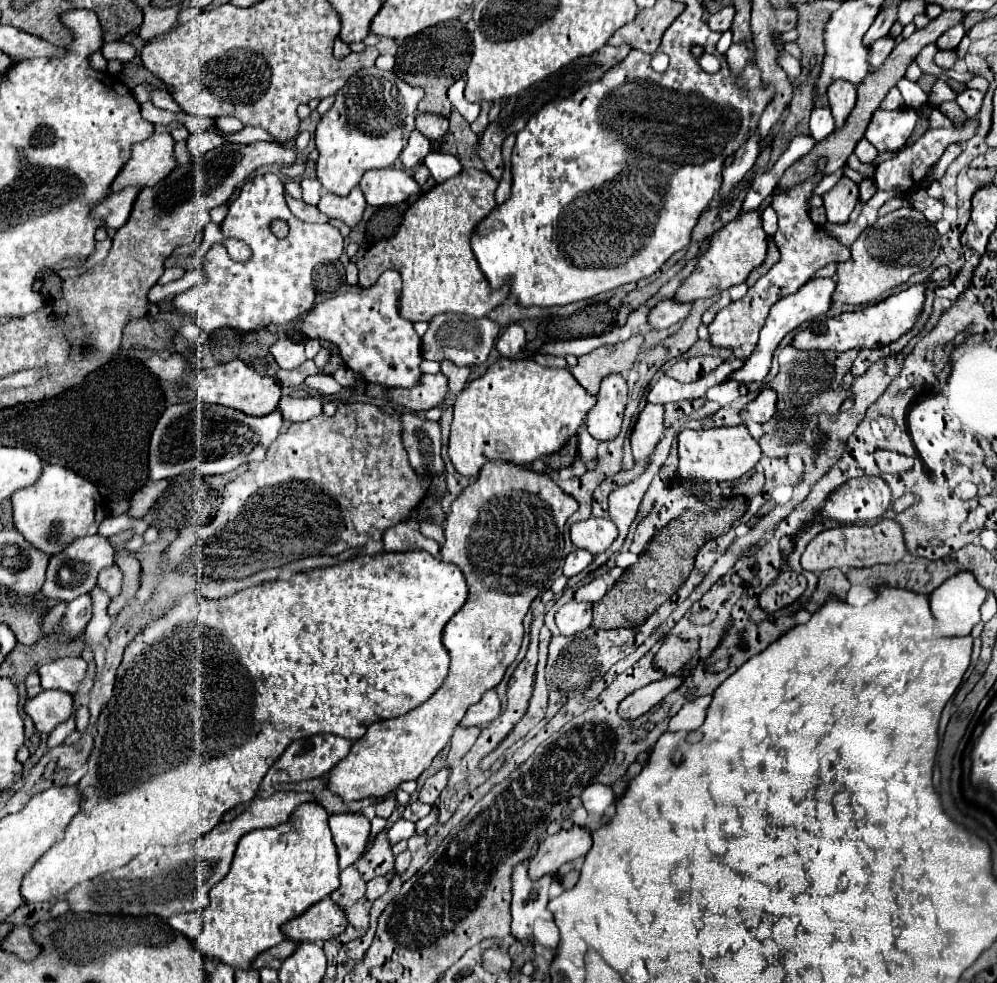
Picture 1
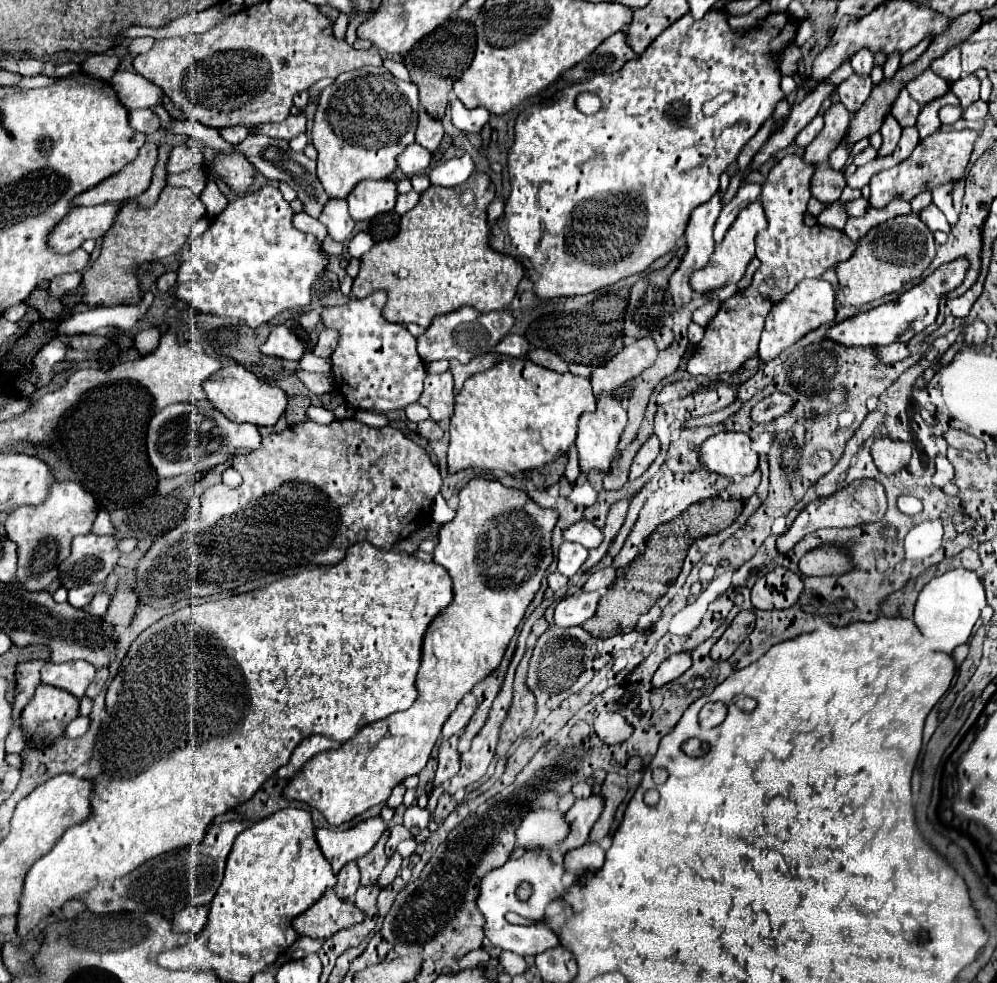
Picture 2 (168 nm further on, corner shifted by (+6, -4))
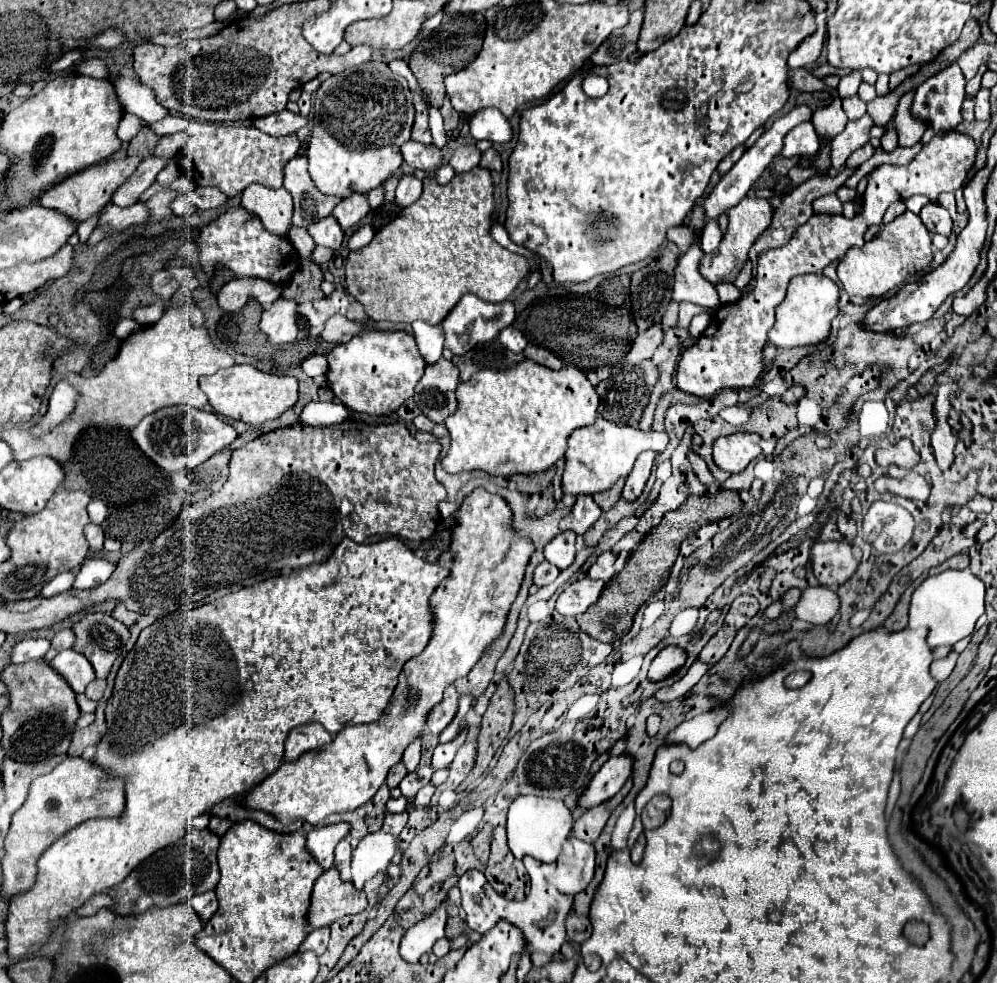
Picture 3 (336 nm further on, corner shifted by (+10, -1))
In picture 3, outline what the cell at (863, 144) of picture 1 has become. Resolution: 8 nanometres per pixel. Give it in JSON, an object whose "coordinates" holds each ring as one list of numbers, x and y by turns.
{"coordinates":[[869,142,863,144,861,148,857,148,857,150,847,158,847,166,849,166,849,168,857,168,857,166,863,164,865,160,869,160,873,152,875,152,875,148,873,148]]}

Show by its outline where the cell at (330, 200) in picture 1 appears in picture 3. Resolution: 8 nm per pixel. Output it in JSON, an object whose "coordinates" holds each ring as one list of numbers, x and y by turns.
{"coordinates":[[333,214,331,216,325,216,321,220,315,220,307,230,311,230,309,234,313,236,313,240,321,246,329,246,333,250,337,250,343,242,343,230,341,226,333,220]]}

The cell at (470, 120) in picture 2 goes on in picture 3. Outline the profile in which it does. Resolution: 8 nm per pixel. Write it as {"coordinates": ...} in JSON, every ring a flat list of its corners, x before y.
{"coordinates":[[483,108,467,118,469,132,475,140,491,140,491,142,509,142,511,126,507,118,497,108]]}

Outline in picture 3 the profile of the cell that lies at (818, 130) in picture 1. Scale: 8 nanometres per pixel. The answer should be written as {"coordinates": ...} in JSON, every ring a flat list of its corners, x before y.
{"coordinates":[[811,120,801,122,797,128,793,128,785,136,785,144,781,154,791,158,791,156,813,156,819,150,819,136,815,132,815,126]]}

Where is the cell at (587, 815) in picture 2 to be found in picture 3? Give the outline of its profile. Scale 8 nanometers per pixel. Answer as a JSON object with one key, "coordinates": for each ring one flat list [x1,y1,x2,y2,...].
{"coordinates":[[611,756,601,770,591,778,589,786,579,794,577,806,579,808,595,808,595,804,603,804,605,800,613,798,631,776,631,758,629,756]]}

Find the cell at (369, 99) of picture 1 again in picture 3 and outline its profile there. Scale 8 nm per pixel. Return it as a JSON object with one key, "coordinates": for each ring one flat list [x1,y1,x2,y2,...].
{"coordinates":[[371,60,325,80,315,92,313,132,307,150,309,174,315,186,319,188,319,192,347,198,353,192,369,192,381,186,403,164,401,144,405,144,411,138,413,116,415,110,413,110,413,98,407,80,391,72,385,62]]}

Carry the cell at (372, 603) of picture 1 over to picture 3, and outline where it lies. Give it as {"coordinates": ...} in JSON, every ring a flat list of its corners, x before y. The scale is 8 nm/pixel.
{"coordinates":[[345,538,335,548,331,558,323,564,295,568,291,574,281,574,281,576,263,580,259,584,253,584,251,588,243,588,239,592,227,594,227,596,223,596,215,602,203,604,199,608,165,616,165,618,157,620,155,624,151,624,149,628,145,628,139,634,133,650,127,654,127,658,123,660,123,664,117,672,115,688,113,688,111,698,107,700,107,710,105,710,107,712,107,732,101,738,101,742,97,744,97,754,93,758,95,766,107,770,113,778,121,778,125,782,125,810,117,818,95,818,95,820,87,820,87,822,75,826,73,830,63,834,57,842,51,844,49,850,45,850,39,856,37,878,35,878,33,888,9,902,9,914,7,914,7,924,5,924,7,940,9,940,7,954,13,958,21,958,21,956,37,952,49,938,49,934,59,918,65,918,69,912,79,908,93,894,105,892,111,886,123,882,127,878,127,874,137,864,141,864,145,858,149,858,153,852,179,842,185,836,185,832,189,830,189,820,201,816,215,804,219,804,227,798,241,796,247,790,251,790,253,786,261,784,283,762,283,744,285,744,285,738,291,728,309,724,309,722,319,722,327,728,327,732,331,732,335,736,345,726,367,724,367,722,379,720,393,696,393,690,397,686,397,676,399,676,403,664,407,660,411,660,413,656,419,656,431,638,433,616,429,610,429,596,435,592,439,582,445,580,447,576,449,576,447,568,443,568,439,564,431,564,431,562,415,556,397,538,389,538,389,540,377,542,377,544,357,544,349,538]]}

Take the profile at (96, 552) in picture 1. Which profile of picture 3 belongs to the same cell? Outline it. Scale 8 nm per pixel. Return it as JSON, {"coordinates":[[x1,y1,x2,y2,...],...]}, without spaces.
{"coordinates":[[89,524,89,526,85,528,85,538,87,538,87,542,89,542,89,548,91,548,95,554,103,550,103,530,101,530,101,526]]}

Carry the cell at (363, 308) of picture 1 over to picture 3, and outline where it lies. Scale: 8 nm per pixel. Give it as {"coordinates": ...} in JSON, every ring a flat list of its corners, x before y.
{"coordinates":[[363,326,349,342,335,346,329,354,327,380,335,396,355,412,381,416,397,410,413,396,417,382,425,372,425,360,415,340,407,332,391,332]]}

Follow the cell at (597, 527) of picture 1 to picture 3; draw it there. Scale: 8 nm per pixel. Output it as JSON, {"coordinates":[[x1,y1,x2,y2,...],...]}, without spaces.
{"coordinates":[[579,494,571,512,559,522,559,528,561,532,571,530,575,534,585,534,599,516,601,508,593,502,593,498,589,494]]}

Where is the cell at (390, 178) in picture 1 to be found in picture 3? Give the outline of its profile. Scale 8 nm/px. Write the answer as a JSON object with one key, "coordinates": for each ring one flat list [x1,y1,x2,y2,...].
{"coordinates":[[353,192,353,196,347,196,343,198,335,210,333,210,333,216,337,218,337,222,341,224,343,230,355,226,361,218,365,218,369,214,371,206,369,206,369,200,367,200,367,194,363,192]]}

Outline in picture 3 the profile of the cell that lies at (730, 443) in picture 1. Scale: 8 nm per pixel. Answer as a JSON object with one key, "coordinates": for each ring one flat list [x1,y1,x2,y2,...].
{"coordinates":[[731,434,721,436,713,444,713,460,715,464,729,472,739,474,747,468,747,464,761,454,761,436,759,434]]}

